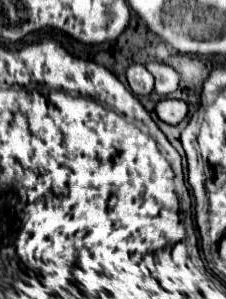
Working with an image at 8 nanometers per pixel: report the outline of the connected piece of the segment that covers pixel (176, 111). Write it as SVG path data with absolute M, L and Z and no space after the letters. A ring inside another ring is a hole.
M163 98L157 108L155 108L159 120L167 122L167 124L179 124L185 116L187 116L187 104L183 100L175 100L175 98Z

